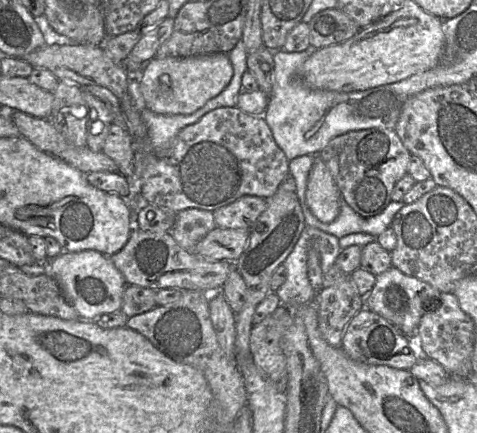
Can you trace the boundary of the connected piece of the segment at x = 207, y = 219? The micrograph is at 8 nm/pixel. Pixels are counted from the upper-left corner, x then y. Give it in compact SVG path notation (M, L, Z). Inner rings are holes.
M188 208L177 213L171 233L182 248L193 250L215 227L214 212Z

